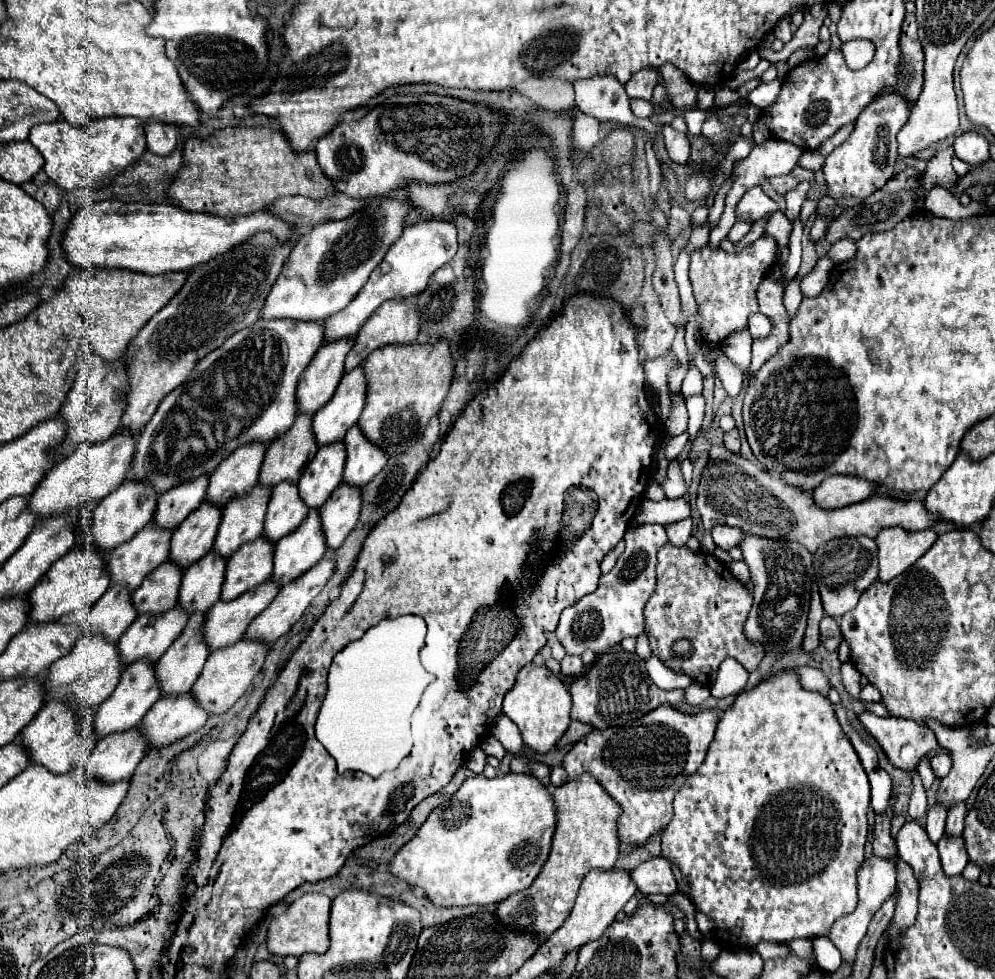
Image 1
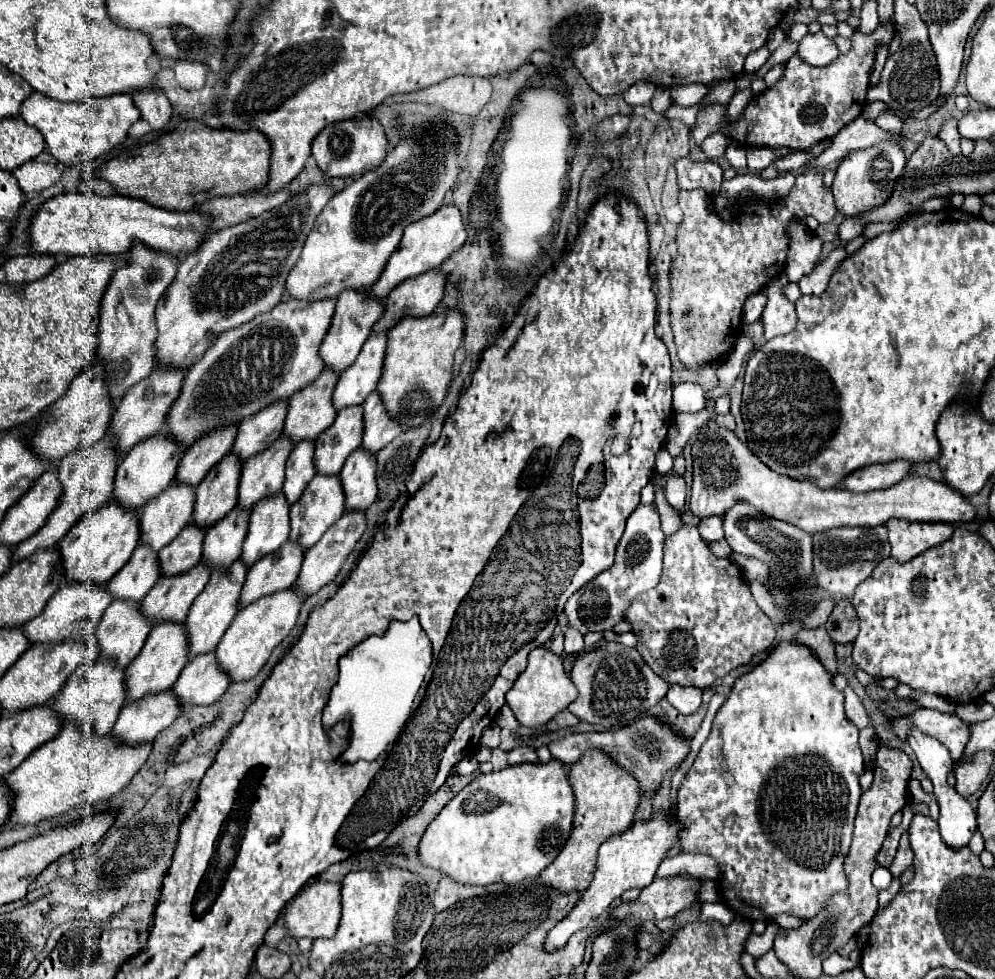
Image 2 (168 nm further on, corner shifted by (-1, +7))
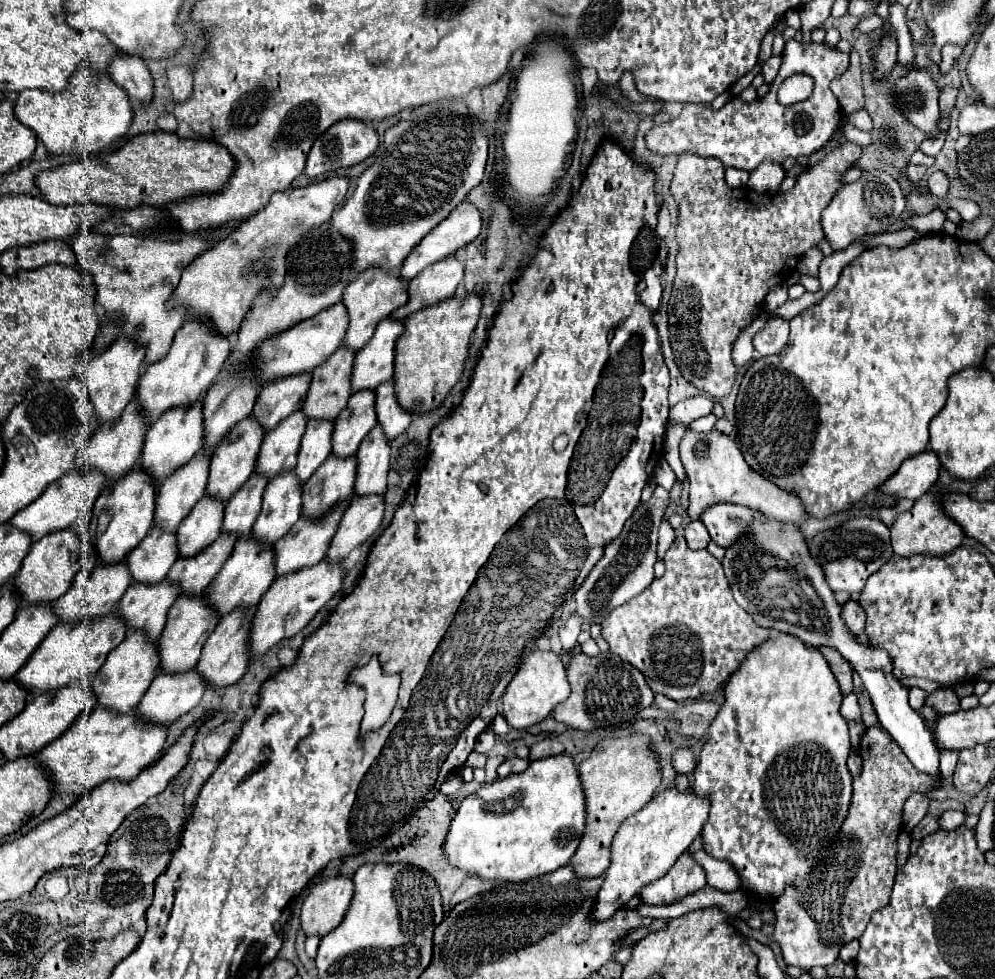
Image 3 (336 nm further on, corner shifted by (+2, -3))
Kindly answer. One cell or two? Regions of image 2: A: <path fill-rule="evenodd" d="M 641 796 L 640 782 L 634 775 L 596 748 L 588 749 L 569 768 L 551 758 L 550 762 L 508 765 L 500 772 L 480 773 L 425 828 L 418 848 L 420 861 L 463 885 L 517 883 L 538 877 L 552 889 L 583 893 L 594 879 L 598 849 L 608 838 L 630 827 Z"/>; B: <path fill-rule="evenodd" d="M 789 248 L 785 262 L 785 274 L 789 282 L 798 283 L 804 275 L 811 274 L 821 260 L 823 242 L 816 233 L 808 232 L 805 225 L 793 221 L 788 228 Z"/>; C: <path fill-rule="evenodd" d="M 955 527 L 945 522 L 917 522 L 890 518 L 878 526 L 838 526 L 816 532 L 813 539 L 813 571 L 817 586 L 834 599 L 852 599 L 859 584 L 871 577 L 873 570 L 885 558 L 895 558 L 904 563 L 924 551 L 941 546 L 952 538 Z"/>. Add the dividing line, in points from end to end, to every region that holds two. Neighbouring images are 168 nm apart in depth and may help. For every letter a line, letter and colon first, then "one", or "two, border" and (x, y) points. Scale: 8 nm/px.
A: two, border (568, 768), (568, 781), (574, 796), (571, 832), (562, 849), (538, 877)
B: one
C: two, border (886, 524), (888, 540), (891, 556)

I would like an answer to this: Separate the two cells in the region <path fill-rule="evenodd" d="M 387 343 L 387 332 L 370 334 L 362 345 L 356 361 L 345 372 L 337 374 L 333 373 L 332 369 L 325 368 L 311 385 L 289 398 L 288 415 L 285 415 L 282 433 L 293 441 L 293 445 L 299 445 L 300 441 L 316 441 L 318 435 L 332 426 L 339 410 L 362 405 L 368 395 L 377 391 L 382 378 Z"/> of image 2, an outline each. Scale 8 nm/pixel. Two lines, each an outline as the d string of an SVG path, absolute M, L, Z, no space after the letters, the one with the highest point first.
M387 332L370 334L356 361L339 374L333 391L333 406L337 411L362 405L368 395L377 391L382 378L387 343Z
M325 368L320 371L319 377L300 390L300 393L289 398L288 415L285 415L284 435L293 441L293 445L299 445L300 441L316 441L318 435L332 426L338 411L333 406L333 391L338 383L339 374L332 369Z

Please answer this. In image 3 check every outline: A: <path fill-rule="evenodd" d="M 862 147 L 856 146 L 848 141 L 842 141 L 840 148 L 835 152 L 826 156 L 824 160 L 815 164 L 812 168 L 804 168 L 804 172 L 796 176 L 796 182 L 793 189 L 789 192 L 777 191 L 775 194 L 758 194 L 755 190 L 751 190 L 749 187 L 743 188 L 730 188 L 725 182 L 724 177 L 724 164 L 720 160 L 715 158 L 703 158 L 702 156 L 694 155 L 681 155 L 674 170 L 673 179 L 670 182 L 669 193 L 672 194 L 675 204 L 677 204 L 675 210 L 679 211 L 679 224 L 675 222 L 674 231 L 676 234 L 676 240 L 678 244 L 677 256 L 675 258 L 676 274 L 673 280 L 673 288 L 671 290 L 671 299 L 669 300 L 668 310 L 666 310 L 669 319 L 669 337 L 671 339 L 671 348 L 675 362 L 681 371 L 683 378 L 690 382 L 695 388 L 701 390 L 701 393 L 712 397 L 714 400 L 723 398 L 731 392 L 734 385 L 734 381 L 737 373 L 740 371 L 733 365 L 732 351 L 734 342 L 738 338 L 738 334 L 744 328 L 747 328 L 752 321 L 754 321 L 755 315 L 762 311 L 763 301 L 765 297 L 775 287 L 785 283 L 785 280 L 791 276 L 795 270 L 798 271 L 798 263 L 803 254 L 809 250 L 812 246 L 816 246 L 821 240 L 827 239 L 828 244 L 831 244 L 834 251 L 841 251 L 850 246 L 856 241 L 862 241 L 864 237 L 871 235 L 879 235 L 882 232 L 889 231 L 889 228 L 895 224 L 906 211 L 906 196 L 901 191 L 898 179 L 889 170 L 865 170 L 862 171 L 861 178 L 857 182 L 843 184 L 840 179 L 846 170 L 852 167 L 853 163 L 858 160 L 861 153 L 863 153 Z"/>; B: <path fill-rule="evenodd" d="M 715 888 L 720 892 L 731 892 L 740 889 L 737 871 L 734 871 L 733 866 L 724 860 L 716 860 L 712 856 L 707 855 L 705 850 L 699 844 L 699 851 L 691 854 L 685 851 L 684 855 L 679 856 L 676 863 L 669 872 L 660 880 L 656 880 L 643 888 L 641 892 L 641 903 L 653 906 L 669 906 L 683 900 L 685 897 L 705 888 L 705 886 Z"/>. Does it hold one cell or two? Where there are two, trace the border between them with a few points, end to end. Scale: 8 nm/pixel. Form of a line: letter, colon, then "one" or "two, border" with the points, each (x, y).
A: two, border (844, 185), (832, 195), (832, 198), (822, 212), (821, 226), (825, 238)
B: two, border (691, 854), (690, 857), (702, 867), (708, 884)

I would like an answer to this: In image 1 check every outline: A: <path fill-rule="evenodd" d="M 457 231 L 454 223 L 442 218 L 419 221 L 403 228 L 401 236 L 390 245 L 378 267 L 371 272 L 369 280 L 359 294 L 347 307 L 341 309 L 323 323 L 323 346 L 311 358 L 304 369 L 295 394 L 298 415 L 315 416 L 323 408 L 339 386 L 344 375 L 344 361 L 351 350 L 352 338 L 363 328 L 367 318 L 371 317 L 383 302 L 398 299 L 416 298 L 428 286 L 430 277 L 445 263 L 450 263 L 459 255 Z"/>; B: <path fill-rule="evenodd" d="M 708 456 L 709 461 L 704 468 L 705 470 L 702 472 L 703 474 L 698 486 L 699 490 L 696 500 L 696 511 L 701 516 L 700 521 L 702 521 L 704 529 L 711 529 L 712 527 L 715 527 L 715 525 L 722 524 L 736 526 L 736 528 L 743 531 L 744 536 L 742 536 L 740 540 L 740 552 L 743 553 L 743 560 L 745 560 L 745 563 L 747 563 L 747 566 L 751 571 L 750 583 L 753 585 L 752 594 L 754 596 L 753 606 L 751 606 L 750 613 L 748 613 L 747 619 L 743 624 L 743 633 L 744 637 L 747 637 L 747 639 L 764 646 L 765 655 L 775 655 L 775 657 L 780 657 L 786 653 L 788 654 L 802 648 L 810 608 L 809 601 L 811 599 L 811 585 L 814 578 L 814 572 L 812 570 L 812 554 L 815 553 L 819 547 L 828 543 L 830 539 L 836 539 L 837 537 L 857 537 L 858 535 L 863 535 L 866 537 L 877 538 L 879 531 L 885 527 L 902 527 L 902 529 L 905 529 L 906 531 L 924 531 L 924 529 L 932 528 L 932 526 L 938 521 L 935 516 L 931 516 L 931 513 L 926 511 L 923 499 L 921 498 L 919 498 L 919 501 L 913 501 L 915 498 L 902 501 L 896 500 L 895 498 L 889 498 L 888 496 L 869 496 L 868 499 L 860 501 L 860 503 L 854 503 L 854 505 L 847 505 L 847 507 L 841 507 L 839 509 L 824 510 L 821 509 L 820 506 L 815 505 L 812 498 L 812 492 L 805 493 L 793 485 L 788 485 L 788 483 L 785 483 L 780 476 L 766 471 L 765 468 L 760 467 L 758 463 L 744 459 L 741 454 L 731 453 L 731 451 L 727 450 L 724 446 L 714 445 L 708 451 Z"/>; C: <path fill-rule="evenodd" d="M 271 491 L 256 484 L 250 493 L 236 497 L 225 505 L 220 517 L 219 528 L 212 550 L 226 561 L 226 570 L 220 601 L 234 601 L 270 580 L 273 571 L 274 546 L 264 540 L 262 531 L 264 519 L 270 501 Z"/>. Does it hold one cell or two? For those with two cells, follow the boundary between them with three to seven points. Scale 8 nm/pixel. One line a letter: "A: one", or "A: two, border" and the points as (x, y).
A: two, border (351, 339), (339, 338), (324, 344)
B: two, border (744, 534), (753, 533), (764, 537), (796, 541), (812, 553)
C: two, border (261, 536), (243, 544), (230, 557), (228, 562)

